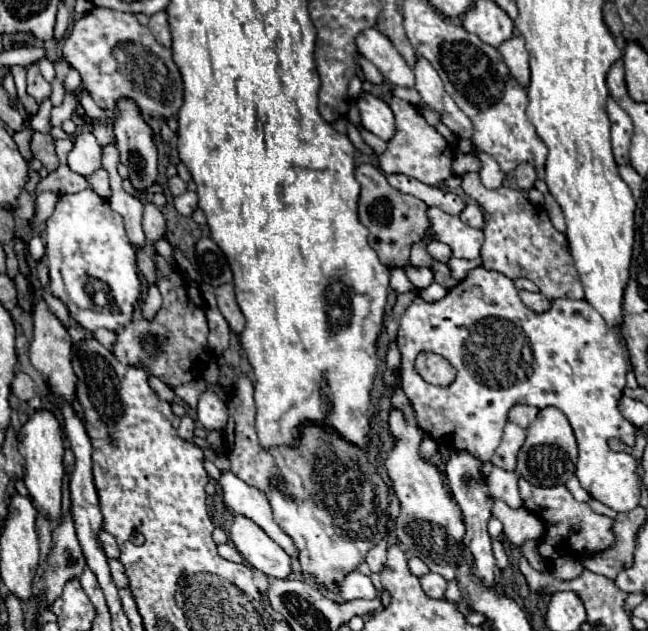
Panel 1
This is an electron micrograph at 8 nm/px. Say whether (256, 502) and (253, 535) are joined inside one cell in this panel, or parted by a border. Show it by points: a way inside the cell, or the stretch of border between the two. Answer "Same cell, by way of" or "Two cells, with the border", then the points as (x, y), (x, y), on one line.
Two cells, with the border (235, 514), (244, 515), (244, 517), (254, 521), (295, 562)

